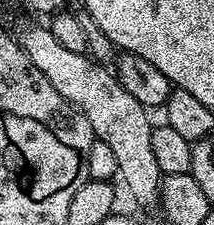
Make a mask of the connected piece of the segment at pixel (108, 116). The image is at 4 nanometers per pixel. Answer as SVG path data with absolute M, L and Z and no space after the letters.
M48 26L23 28L21 35L19 34L19 42L27 53L27 57L31 57L31 65L35 65L35 69L39 69L39 73L43 73L43 77L47 77L47 81L51 81L51 85L55 85L59 97L66 99L80 115L87 117L87 125L91 125L93 138L103 141L103 145L107 145L111 149L120 182L125 182L130 197L141 207L156 208L161 201L163 176L159 164L155 161L155 153L151 153L151 133L155 123L154 120L149 120L150 112L146 107L139 101L135 101L135 97L131 97L131 93L127 93L127 89L123 89L116 74L106 64L96 63L86 53L71 53L71 49L66 49L56 39L55 33L49 31Z

